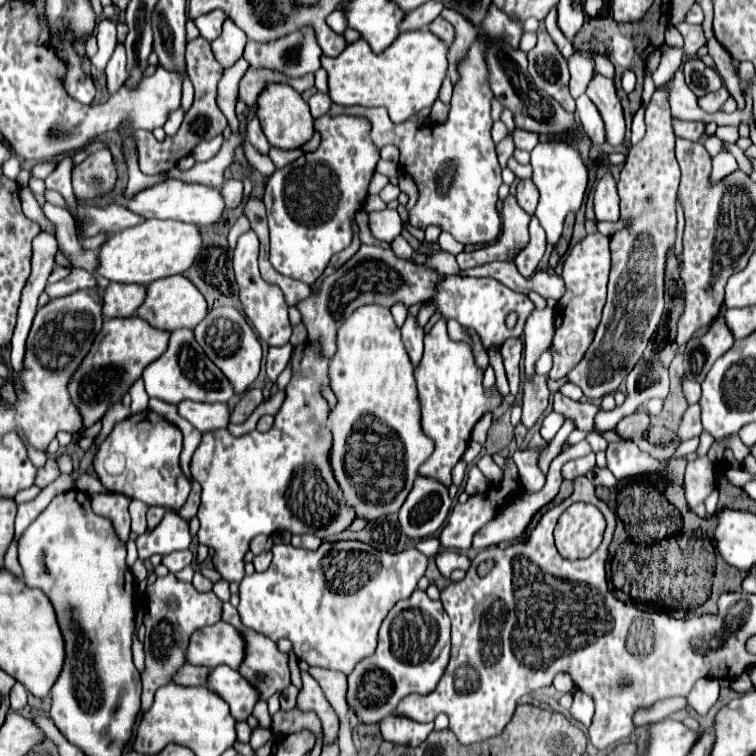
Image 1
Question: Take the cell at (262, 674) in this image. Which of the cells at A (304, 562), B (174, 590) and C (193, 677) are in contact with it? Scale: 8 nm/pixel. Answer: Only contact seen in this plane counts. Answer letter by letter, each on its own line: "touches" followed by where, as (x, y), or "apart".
A: touches (252, 629)
B: touches (221, 611)
C: apart

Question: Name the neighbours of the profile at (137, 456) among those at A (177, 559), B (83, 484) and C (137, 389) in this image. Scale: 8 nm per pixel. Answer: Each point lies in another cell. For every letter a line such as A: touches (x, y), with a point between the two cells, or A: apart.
A: apart
B: touches (99, 480)
C: touches (139, 411)

